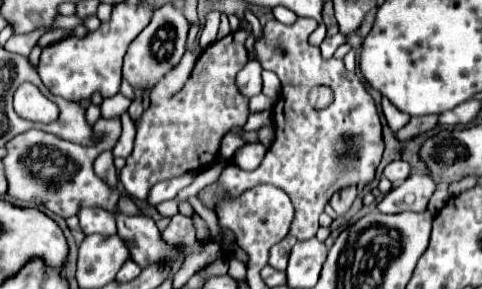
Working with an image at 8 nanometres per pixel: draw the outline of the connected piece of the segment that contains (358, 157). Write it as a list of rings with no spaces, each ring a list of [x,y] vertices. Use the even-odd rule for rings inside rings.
[[[297,18],[295,24],[285,26],[279,20],[271,20],[263,28],[263,38],[255,44],[255,54],[265,70],[273,70],[281,80],[281,98],[273,108],[275,140],[269,146],[261,166],[253,172],[241,170],[237,164],[223,168],[219,176],[221,194],[241,194],[249,190],[249,182],[271,182],[287,192],[293,202],[295,218],[289,234],[271,248],[269,266],[285,272],[289,252],[295,242],[315,236],[319,214],[329,202],[331,194],[341,186],[367,184],[383,154],[381,122],[377,106],[367,92],[365,84],[355,72],[347,72],[341,60],[323,60],[319,48],[309,46],[307,36],[315,30],[313,18]],[[313,82],[327,82],[333,90],[333,102],[317,110],[309,104],[309,90]]]

